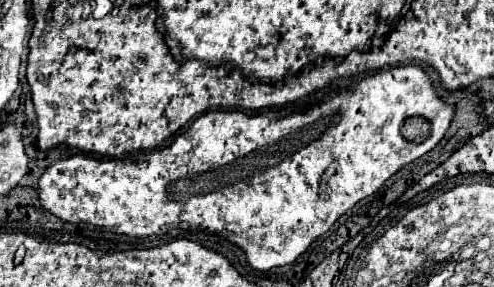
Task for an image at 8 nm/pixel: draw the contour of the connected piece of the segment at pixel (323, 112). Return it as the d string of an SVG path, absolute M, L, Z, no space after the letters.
M402 65L402 67L394 67L388 71L370 75L366 79L362 79L358 85L354 85L352 89L336 93L324 103L304 107L304 111L300 111L300 113L288 113L286 107L284 107L284 111L276 109L276 111L262 111L262 113L210 110L208 113L200 115L190 125L188 131L178 135L172 141L172 145L168 145L160 151L152 151L152 153L144 153L144 155L128 155L128 157L120 157L120 159L96 159L90 155L74 155L68 159L60 159L54 165L50 165L44 171L44 175L40 177L40 183L38 183L40 185L40 201L42 201L44 209L54 213L62 221L68 221L68 223L84 221L84 223L92 223L98 229L120 233L120 235L130 235L130 237L160 235L164 225L178 223L178 221L206 223L206 227L210 231L220 233L226 239L230 239L232 243L240 245L248 257L248 263L254 269L268 271L272 267L282 267L282 265L292 263L298 255L302 255L310 247L310 243L316 237L326 233L344 211L348 211L360 199L364 199L364 197L372 195L376 189L380 189L384 185L384 181L390 179L398 169L402 169L404 165L416 161L418 157L422 157L430 149L434 149L438 145L438 141L444 137L444 133L452 121L452 115L454 115L454 109L436 95L436 91L432 89L430 77L418 65Z

